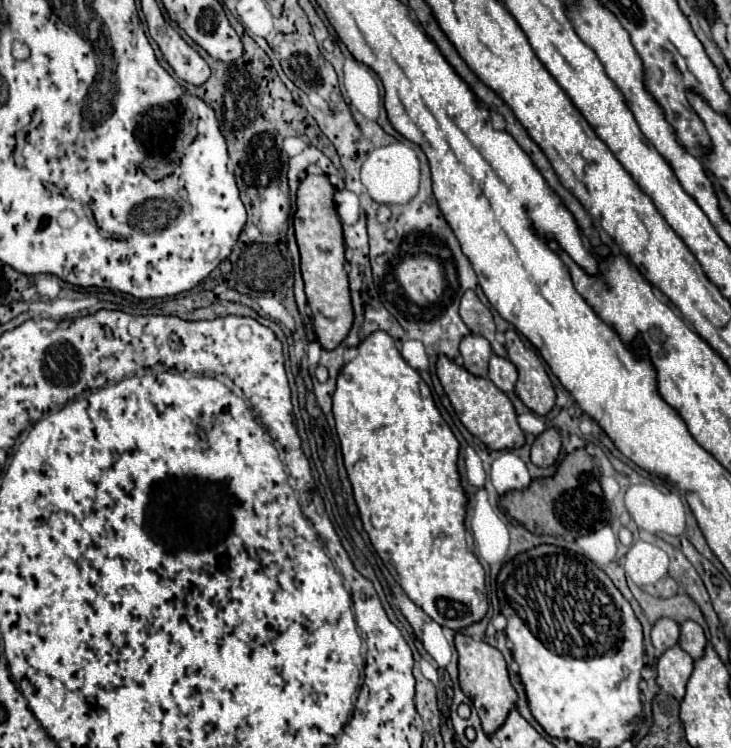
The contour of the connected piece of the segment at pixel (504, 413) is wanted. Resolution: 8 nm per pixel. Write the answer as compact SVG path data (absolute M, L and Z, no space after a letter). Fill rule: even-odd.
M440 355L436 369L438 369L440 383L446 391L446 395L450 397L458 419L464 423L464 427L474 437L484 441L490 449L498 449L498 451L518 449L526 443L524 431L520 429L520 425L516 421L516 411L514 411L512 401L488 377L474 377L464 367L458 367L454 361L450 361L444 355Z

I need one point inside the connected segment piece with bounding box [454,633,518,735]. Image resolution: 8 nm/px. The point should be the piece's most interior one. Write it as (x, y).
(484, 678)

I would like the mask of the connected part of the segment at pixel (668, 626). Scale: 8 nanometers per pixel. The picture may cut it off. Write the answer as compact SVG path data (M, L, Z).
M658 619L652 627L652 643L656 651L666 651L678 643L680 637L680 625L672 619Z

